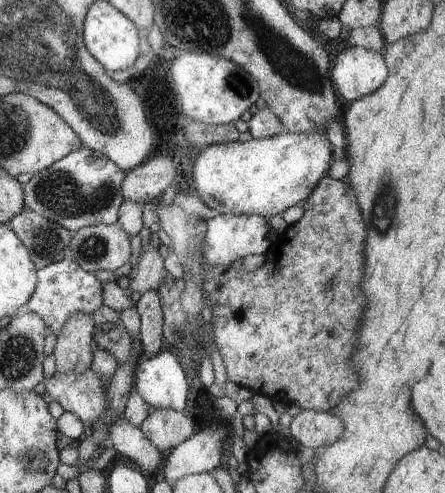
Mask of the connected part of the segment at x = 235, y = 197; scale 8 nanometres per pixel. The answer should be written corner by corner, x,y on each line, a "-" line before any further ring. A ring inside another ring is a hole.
285,131
265,139
210,145
201,150
194,163
192,169
194,186
202,202
210,208
216,208
220,213
260,215
270,218
308,198
313,188
316,188
318,181
327,175
328,167
334,156
332,147
326,134
313,135

